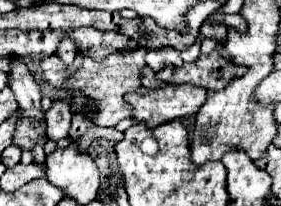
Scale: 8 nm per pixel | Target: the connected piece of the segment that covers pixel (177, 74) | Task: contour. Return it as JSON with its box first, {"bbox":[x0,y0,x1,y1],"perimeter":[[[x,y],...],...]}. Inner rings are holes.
{"bbox":[157,48,237,90],"perimeter":[[[215,48],[207,56],[201,56],[197,62],[183,64],[183,66],[167,66],[167,68],[157,72],[159,80],[163,80],[163,82],[169,82],[169,84],[193,84],[193,86],[201,86],[201,88],[207,88],[207,90],[221,90],[221,88],[225,88],[229,84],[229,78],[233,78],[233,74],[237,74],[237,66],[227,62],[219,54],[219,48]]]}

